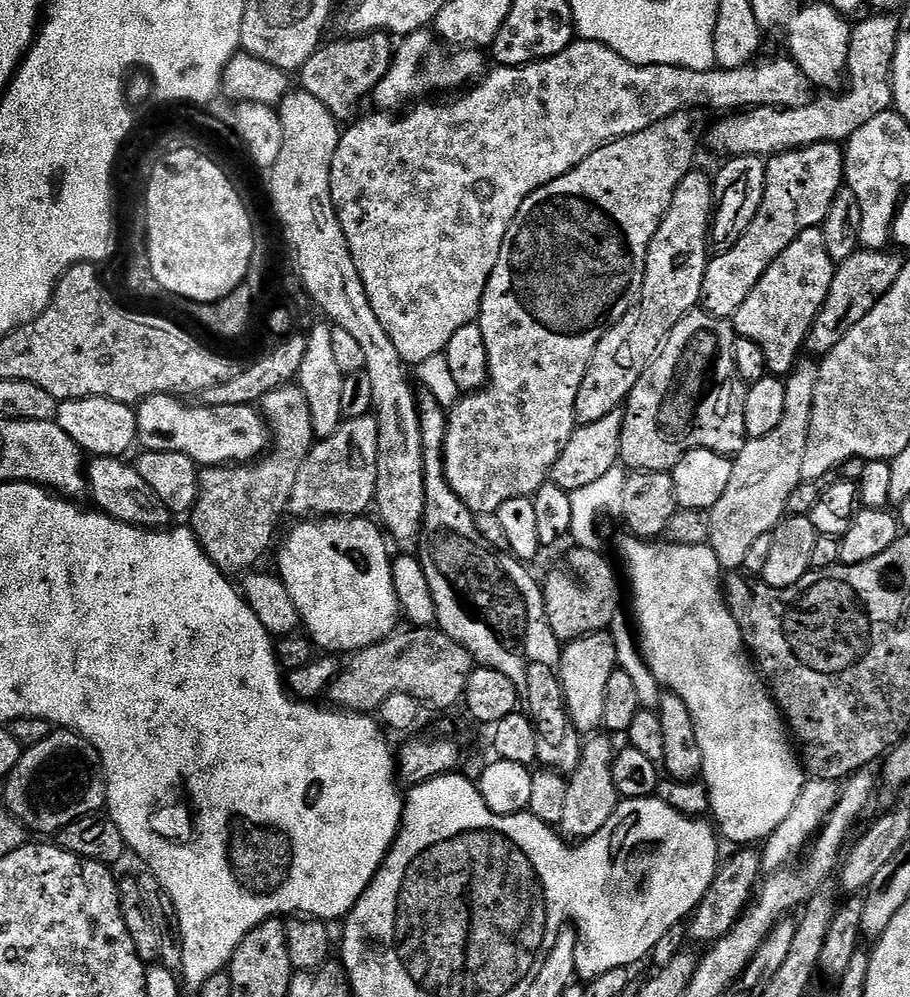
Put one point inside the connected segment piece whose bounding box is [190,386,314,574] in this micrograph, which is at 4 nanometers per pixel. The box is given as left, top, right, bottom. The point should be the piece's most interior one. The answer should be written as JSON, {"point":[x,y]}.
{"point":[238,508]}

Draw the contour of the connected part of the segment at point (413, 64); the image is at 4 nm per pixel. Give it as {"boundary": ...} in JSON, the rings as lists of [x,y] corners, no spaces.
{"boundary":[[[421,30],[412,32],[399,41],[398,47],[395,49],[395,55],[392,57],[389,72],[378,82],[370,95],[370,100],[376,103],[375,107],[377,109],[400,110],[411,105],[417,99],[415,96],[423,90],[424,84],[432,83],[436,88],[461,87],[460,89],[463,89],[465,86],[479,81],[485,75],[484,56],[480,53],[483,51],[480,50],[457,51],[460,52],[457,56],[452,56],[449,60],[442,61],[432,73],[424,72],[424,59],[427,58],[428,51],[432,48],[432,40],[434,41],[434,36],[431,31]]]}

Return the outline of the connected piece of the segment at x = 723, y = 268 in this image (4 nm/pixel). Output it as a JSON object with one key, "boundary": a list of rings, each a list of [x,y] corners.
{"boundary":[[[839,143],[811,144],[805,148],[792,148],[788,152],[777,152],[775,156],[767,157],[764,197],[762,206],[758,206],[758,214],[754,214],[754,222],[750,222],[746,234],[742,234],[736,245],[723,249],[716,254],[720,256],[713,255],[708,261],[700,295],[703,311],[721,318],[735,316],[738,306],[746,302],[750,290],[758,286],[758,278],[762,278],[762,274],[772,265],[774,258],[778,258],[778,254],[782,254],[782,250],[786,250],[786,246],[790,246],[790,242],[794,242],[798,234],[823,225],[825,218],[828,217],[830,206],[843,184],[844,149]]]}

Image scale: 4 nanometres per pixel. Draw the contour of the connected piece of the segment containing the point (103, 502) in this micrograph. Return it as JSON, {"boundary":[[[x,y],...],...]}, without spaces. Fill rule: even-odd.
{"boundary":[[[95,457],[86,468],[88,492],[96,498],[95,507],[107,512],[116,520],[153,530],[163,529],[173,523],[172,512],[168,509],[167,502],[159,496],[161,493],[157,491],[154,484],[154,489],[152,489],[151,482],[147,480],[149,477],[143,471],[141,472],[136,468],[131,468],[124,458]]]}

